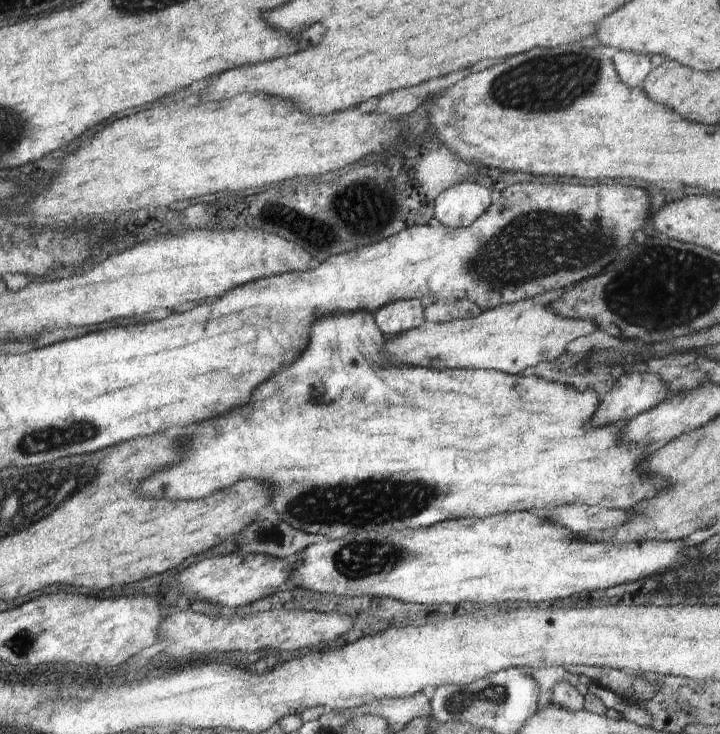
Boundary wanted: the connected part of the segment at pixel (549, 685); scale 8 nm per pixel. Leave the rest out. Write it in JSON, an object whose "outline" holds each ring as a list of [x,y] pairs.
{"outline":[[[552,666],[552,668],[544,669],[531,669],[529,670],[529,675],[538,682],[540,686],[540,692],[538,695],[538,706],[537,710],[540,712],[542,708],[546,708],[552,700],[552,688],[566,680],[570,686],[578,686],[580,681],[578,680],[578,675],[576,673],[571,673],[567,668],[562,668],[560,666]]]}

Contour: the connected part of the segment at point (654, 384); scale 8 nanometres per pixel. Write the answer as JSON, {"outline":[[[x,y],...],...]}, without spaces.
{"outline":[[[625,371],[614,381],[612,388],[606,392],[604,398],[599,401],[598,408],[594,412],[590,424],[592,424],[592,428],[598,428],[598,426],[604,426],[604,424],[625,423],[638,416],[638,414],[646,412],[648,408],[654,408],[656,404],[660,404],[669,395],[668,386],[664,384],[664,380],[660,378],[659,374],[647,371]]]}

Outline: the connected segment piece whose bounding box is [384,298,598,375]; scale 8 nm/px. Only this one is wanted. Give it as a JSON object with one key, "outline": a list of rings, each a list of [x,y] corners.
{"outline":[[[533,298],[500,304],[488,310],[482,311],[478,316],[466,319],[456,319],[445,323],[424,321],[418,328],[401,332],[394,338],[384,341],[384,356],[388,356],[388,364],[408,364],[436,370],[486,370],[503,372],[513,375],[522,374],[526,368],[532,368],[540,362],[554,362],[557,358],[566,355],[568,342],[592,334],[598,330],[598,326],[592,320],[574,320],[566,316],[558,316],[548,308],[550,304],[540,305]]]}

